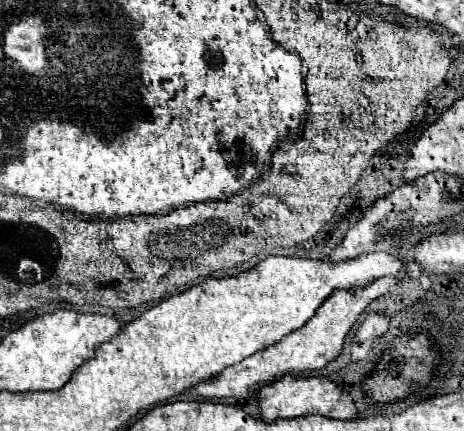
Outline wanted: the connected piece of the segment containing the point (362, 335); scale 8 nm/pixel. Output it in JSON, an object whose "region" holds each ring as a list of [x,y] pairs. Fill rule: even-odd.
{"region":[[[372,312],[372,314],[368,314],[368,318],[362,322],[362,326],[358,328],[358,332],[356,332],[356,342],[368,342],[368,340],[376,340],[376,338],[380,338],[386,330],[388,330],[388,316],[382,316],[382,314],[378,314],[378,312]]]}

